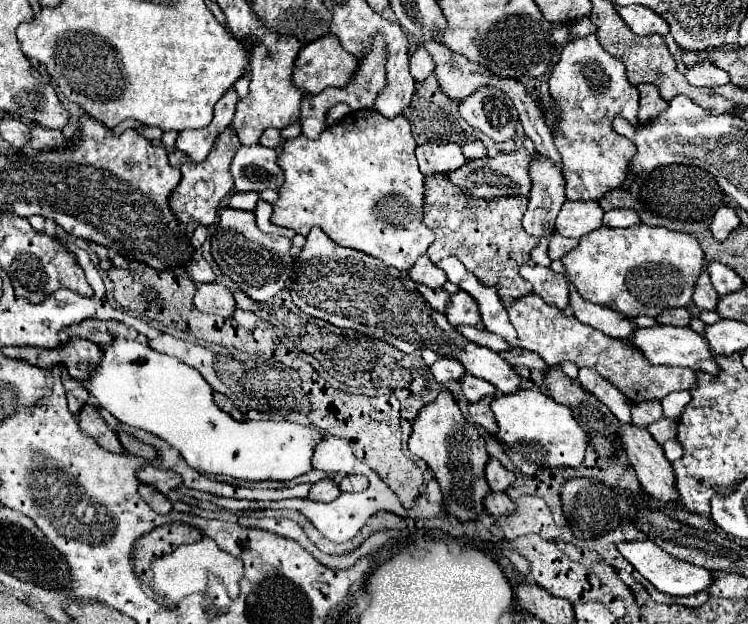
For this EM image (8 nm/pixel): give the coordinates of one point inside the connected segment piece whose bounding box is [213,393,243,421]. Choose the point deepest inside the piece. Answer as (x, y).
(224, 403)

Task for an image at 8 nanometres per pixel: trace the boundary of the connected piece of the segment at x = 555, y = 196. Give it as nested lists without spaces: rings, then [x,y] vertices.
[[[543,155],[531,161],[529,209],[523,217],[523,229],[533,237],[547,237],[555,231],[555,219],[565,203],[565,183],[561,171]]]

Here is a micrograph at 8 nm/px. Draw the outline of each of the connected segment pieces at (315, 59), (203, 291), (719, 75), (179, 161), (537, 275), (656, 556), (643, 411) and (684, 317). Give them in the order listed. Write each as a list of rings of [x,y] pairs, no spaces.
[[[325,35],[313,43],[305,43],[297,55],[293,69],[293,85],[307,95],[317,95],[327,87],[343,87],[357,69],[357,57],[341,49],[337,37]]]
[[[217,283],[199,285],[193,303],[201,313],[211,313],[221,317],[231,317],[235,311],[235,299],[231,291],[225,285],[217,285]]]
[[[699,63],[687,69],[687,81],[695,87],[717,87],[727,85],[729,75],[723,69],[717,69],[713,63]]]
[[[225,129],[215,139],[215,145],[213,145],[213,151],[209,153],[209,157],[205,161],[201,161],[201,163],[189,161],[189,157],[185,153],[181,153],[179,149],[169,153],[169,165],[177,167],[181,171],[181,181],[175,187],[175,191],[169,195],[169,209],[173,211],[177,221],[185,225],[187,233],[191,233],[199,225],[209,227],[211,223],[215,223],[217,205],[221,203],[223,197],[227,197],[233,191],[233,177],[229,173],[229,165],[231,165],[233,153],[239,147],[241,147],[241,143],[239,143],[235,131],[233,129]]]
[[[525,263],[521,275],[533,285],[533,293],[543,297],[549,305],[555,305],[561,311],[569,305],[569,283],[561,273],[555,273],[549,267]]]
[[[645,539],[645,541],[623,541],[621,545],[617,545],[617,551],[647,579],[655,585],[657,591],[667,593],[667,595],[693,595],[699,593],[703,589],[707,589],[713,583],[711,571],[689,565],[685,561],[677,561],[675,557],[669,557],[661,547],[657,547],[653,541]]]
[[[643,401],[643,403],[635,403],[631,409],[631,417],[633,417],[633,425],[643,425],[647,427],[653,421],[659,421],[663,417],[663,409],[661,409],[661,401]]]
[[[687,308],[667,309],[665,313],[655,317],[659,325],[677,325],[677,327],[689,325],[689,319],[691,319],[691,314]]]

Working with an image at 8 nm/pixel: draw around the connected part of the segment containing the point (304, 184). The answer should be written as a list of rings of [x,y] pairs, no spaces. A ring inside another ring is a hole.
[[[371,109],[347,115],[337,125],[327,127],[317,139],[307,139],[303,135],[287,139],[279,153],[285,179],[281,189],[277,189],[279,199],[273,203],[271,221],[299,235],[307,235],[311,227],[321,227],[337,245],[373,255],[399,271],[409,271],[435,239],[435,233],[423,223],[425,185],[417,167],[415,147],[411,125],[403,115],[387,119]]]

